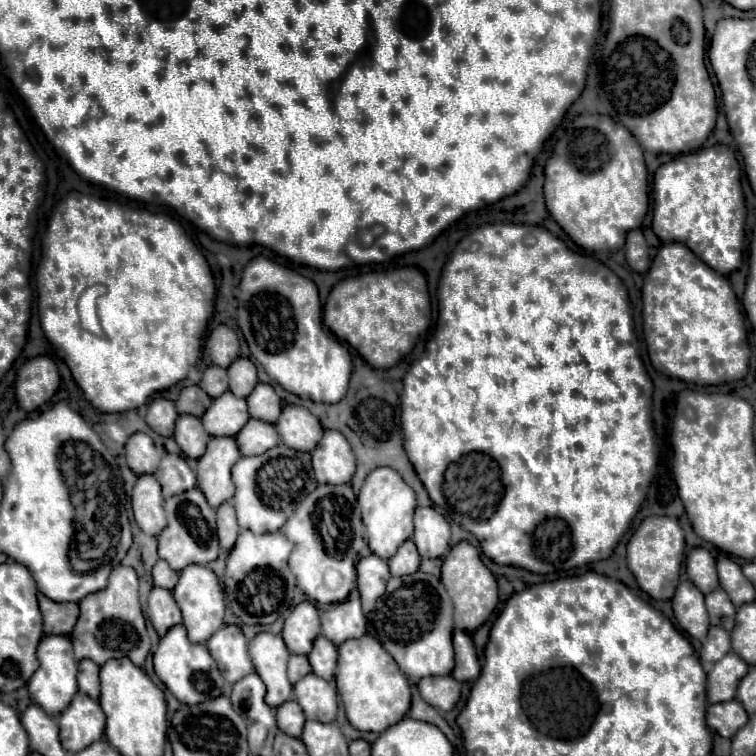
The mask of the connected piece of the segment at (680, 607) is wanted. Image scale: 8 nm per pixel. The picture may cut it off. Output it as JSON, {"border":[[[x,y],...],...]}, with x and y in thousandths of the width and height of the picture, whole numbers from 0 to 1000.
{"border":[[[902,769],[889,790],[889,806],[897,827],[923,848],[931,848],[937,840],[937,811],[931,803],[931,787],[915,769]]]}

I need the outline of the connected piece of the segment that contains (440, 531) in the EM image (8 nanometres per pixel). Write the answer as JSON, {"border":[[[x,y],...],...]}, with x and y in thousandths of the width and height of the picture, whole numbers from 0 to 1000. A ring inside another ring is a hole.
{"border":[[[553,671],[548,681],[545,716],[550,718],[556,737],[587,737],[595,729],[595,694],[574,671]]]}

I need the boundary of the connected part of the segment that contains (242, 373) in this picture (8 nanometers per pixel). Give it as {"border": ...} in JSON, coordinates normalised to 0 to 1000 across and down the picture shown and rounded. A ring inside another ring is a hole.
{"border":[[[315,472],[312,480],[302,485],[302,501],[304,501],[304,517],[312,525],[328,525],[341,507],[339,483],[325,472]]]}

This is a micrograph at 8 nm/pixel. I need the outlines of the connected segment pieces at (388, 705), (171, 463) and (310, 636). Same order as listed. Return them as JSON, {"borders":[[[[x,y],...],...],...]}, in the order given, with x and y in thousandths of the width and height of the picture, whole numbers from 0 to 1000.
{"borders":[[[[481,840],[476,845],[460,845],[447,856],[444,906],[458,938],[458,948],[474,967],[505,970],[516,959],[534,951],[542,938],[542,906],[537,893],[524,882],[524,874],[503,856],[503,851]]],[[[220,602],[212,612],[212,623],[206,623],[206,634],[214,642],[214,652],[220,660],[259,644],[259,626],[238,602]]],[[[399,795],[389,803],[389,808],[378,816],[373,843],[378,856],[389,866],[407,866],[415,845],[423,840],[423,819],[418,800]]]]}

